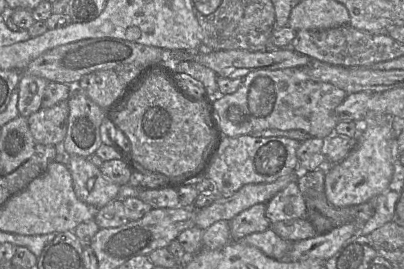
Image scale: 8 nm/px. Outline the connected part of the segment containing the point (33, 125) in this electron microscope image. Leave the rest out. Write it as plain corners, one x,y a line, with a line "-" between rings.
61,101
49,108
40,108
27,117
28,126
34,139
43,145
62,143
67,130
67,101

